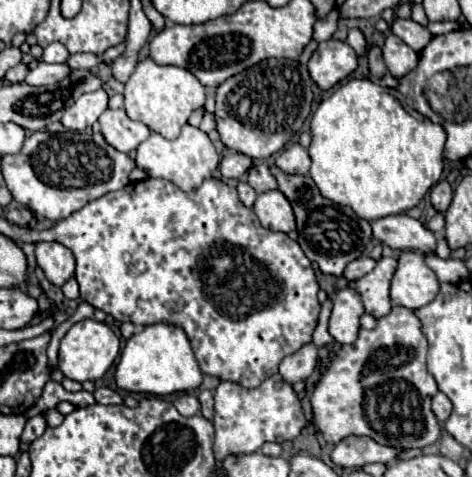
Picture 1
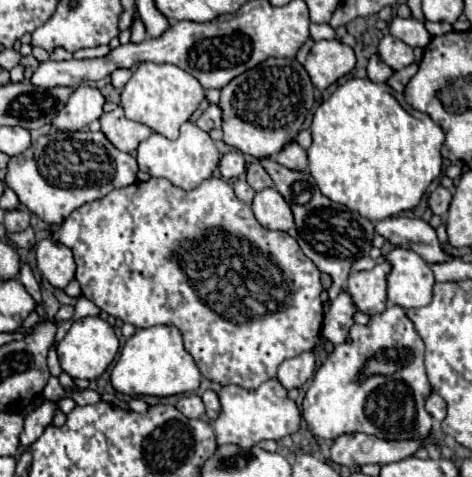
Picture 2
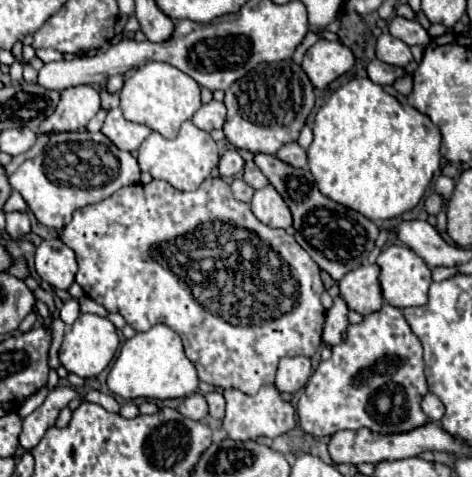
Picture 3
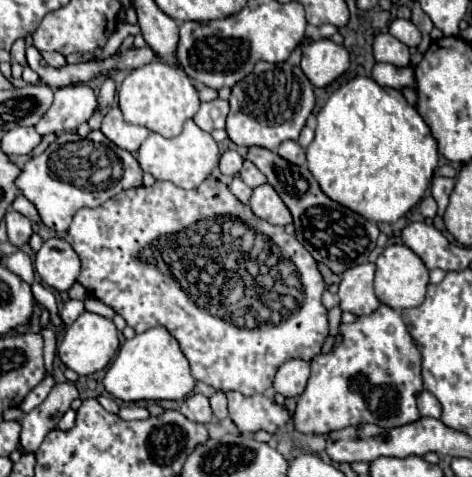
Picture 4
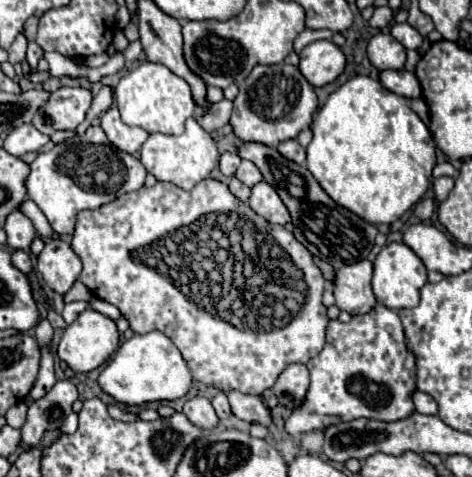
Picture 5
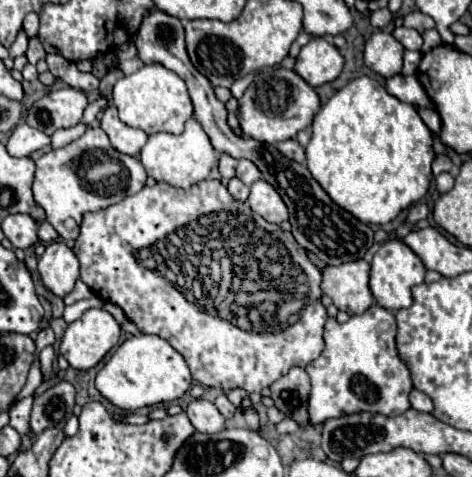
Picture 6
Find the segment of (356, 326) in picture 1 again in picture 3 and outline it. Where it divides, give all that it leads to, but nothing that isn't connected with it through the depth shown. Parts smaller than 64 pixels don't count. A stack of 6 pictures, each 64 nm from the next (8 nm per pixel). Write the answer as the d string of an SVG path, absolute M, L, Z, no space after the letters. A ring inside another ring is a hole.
M342 298L334 300L334 306L326 312L326 324L324 324L324 340L328 346L334 346L342 340L344 328L348 328L348 306Z

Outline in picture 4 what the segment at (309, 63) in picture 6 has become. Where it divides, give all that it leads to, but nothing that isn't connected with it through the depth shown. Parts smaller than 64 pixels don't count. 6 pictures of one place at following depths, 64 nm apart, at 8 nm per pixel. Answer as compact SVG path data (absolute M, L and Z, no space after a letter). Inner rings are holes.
M316 40L302 48L302 72L314 86L328 86L350 66L350 56L344 46L332 40Z

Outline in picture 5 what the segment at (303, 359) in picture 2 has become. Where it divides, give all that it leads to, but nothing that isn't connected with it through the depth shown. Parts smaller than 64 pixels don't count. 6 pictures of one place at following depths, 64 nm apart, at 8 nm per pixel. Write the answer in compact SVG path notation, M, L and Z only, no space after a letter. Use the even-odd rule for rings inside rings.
M290 364L280 374L280 378L272 386L272 390L274 390L274 396L278 398L280 406L290 408L290 410L298 410L306 398L308 384L310 384L308 368L304 364Z

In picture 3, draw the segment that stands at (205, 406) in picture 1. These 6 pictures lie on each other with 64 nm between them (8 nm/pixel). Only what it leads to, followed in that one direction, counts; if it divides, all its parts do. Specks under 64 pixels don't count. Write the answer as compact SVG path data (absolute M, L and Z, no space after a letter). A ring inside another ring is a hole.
M212 392L212 394L206 396L206 400L208 400L208 406L210 406L210 416L220 422L224 418L224 408L226 408L224 396L220 392Z

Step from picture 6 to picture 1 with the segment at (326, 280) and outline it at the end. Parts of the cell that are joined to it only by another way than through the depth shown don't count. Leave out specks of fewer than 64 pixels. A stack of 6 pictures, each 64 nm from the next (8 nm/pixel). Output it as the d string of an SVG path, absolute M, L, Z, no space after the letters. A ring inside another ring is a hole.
M380 258L378 266L356 280L356 292L362 298L366 314L380 318L392 310L390 280L396 270L396 258Z

